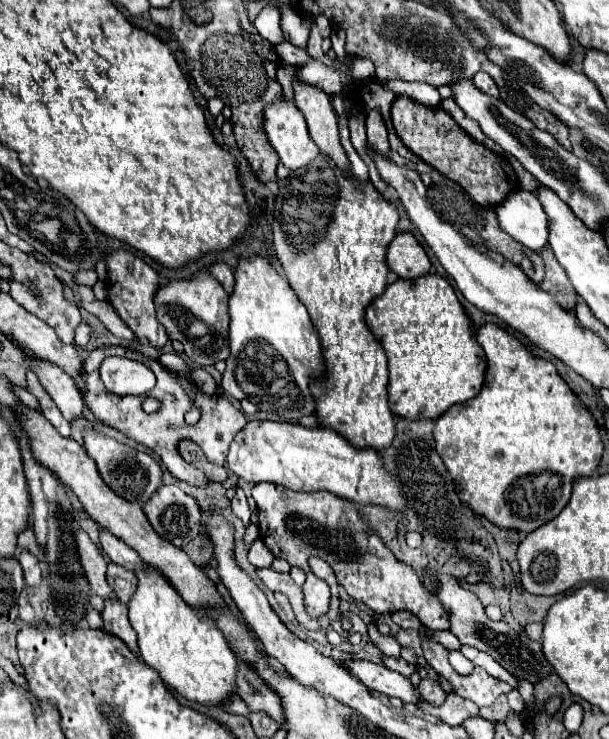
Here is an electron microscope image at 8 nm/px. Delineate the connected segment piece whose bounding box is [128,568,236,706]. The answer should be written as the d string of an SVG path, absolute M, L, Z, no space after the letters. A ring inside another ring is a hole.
M138 568L136 578L138 588L128 602L128 616L138 634L140 658L158 670L160 678L184 698L204 706L220 706L234 694L236 674L236 656L230 652L226 640L222 640L222 632L218 632L202 612L194 612L154 568L150 572Z

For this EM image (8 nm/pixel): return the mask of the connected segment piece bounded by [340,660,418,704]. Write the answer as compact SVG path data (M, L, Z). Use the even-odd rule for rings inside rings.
M340 660L340 664L344 668L350 668L350 674L354 674L354 678L358 678L370 692L384 694L388 698L396 696L414 704L418 702L418 690L414 690L410 680L400 676L398 672L388 670L382 664L374 664L368 660Z

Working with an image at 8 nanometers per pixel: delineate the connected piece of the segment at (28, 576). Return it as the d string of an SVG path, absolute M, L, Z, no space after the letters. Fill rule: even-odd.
M24 548L24 552L18 554L18 562L22 564L22 570L24 570L24 580L28 586L38 586L40 580L42 580L42 568L40 568L40 562L38 558Z

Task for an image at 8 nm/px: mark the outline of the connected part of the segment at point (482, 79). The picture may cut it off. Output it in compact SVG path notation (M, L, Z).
M478 72L474 77L474 82L480 82L478 88L484 92L484 94L490 94L490 96L498 96L498 86L494 84L492 76L486 72Z

